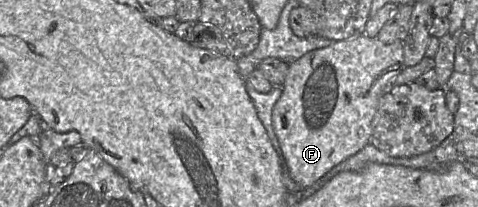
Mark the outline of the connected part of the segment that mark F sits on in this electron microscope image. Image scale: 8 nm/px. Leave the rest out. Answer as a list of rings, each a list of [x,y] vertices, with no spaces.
[[[362,34],[347,40],[334,42],[330,46],[322,49],[313,50],[301,58],[289,63],[288,73],[282,86],[282,95],[272,110],[272,122],[289,175],[295,183],[304,189],[312,187],[334,167],[351,156],[354,156],[365,146],[370,144],[372,121],[377,112],[380,98],[383,93],[388,90],[392,80],[405,68],[403,64],[403,47],[404,44],[402,41],[396,41],[392,44],[386,45],[379,41],[378,38],[369,38],[365,34]]]

